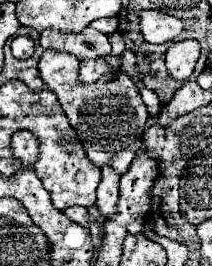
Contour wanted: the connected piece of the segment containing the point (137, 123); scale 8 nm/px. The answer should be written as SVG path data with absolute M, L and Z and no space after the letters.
M44 50L38 68L44 84L58 96L58 102L62 104L70 126L76 130L88 160L96 168L110 166L116 174L124 174L144 144L144 126L148 120L146 104L142 102L138 86L122 70L102 76L92 86L78 86L78 64L80 60L72 54Z

